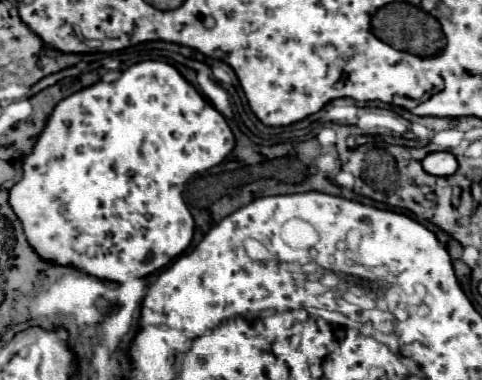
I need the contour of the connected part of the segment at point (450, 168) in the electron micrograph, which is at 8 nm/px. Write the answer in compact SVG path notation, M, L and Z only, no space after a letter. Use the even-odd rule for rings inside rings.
M439 151L439 153L429 153L423 161L423 169L431 175L437 177L447 177L457 171L457 159L449 151Z

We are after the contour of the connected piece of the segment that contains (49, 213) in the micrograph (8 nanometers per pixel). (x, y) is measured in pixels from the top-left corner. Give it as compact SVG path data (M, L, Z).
M141 61L141 63L131 65L127 71L123 71L117 81L93 83L93 85L61 99L55 105L55 109L47 117L43 131L37 135L31 153L21 159L23 177L19 183L15 183L11 187L9 205L23 225L29 247L43 261L49 261L53 265L65 265L65 267L71 265L71 267L79 269L81 273L87 273L87 275L93 275L93 277L105 279L105 281L115 281L115 283L143 279L143 277L163 269L165 265L169 265L177 255L181 255L189 247L189 243L193 239L195 223L183 201L185 181L199 171L219 165L233 151L233 147L235 147L235 137L233 137L225 117L207 99L203 99L201 93L197 93L197 89L173 65L169 65L165 61Z

